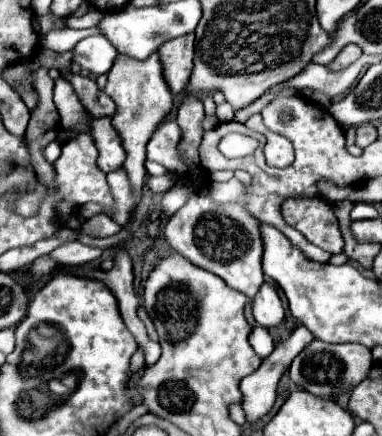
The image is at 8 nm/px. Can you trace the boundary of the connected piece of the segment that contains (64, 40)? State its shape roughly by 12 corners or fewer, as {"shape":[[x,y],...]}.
{"shape":[[97,27],[66,28],[44,34],[40,44],[56,52],[74,48],[80,40],[102,35]]}

